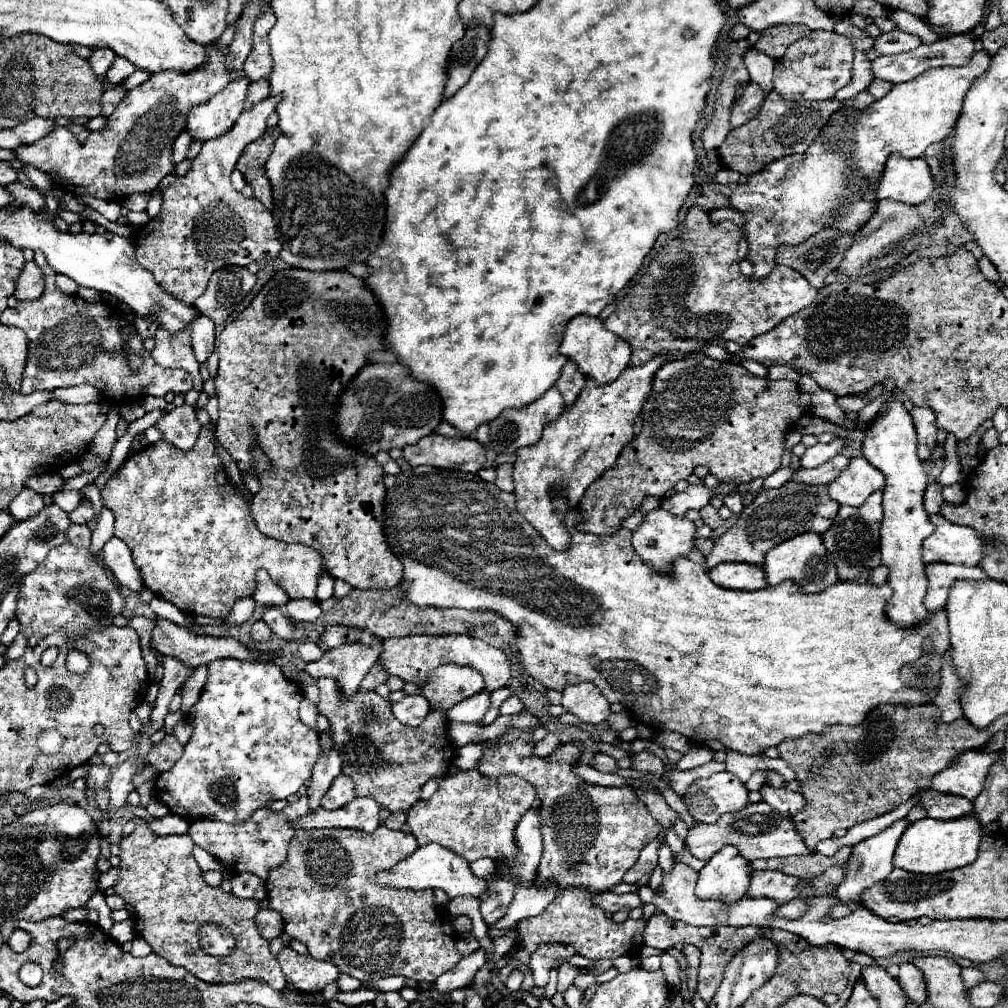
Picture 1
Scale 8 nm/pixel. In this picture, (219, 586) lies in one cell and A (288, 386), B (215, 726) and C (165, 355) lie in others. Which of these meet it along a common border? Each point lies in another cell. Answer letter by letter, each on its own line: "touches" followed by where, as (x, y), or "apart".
A: touches (284, 541)
B: apart
C: apart

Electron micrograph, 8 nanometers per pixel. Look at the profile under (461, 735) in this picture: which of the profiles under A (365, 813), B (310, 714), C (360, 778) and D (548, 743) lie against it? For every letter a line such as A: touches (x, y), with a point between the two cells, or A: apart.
A: apart
B: apart
C: touches (448, 736)
D: apart

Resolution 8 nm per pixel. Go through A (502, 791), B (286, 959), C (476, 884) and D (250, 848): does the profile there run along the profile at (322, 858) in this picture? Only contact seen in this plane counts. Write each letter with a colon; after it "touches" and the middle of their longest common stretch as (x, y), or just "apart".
A: touches (414, 838)
B: touches (326, 960)
C: touches (396, 887)
D: touches (285, 858)

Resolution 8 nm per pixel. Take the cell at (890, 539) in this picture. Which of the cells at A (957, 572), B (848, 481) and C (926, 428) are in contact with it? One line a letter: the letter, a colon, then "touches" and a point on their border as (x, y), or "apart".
A: touches (925, 591)
B: touches (876, 468)
C: touches (916, 436)

